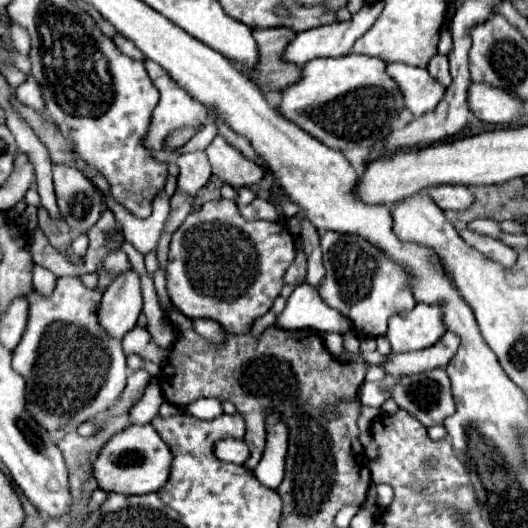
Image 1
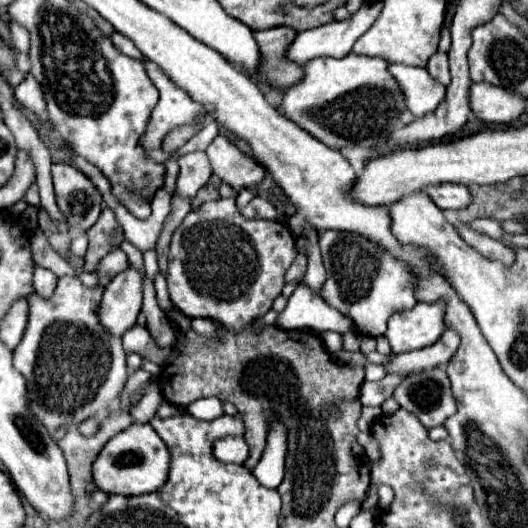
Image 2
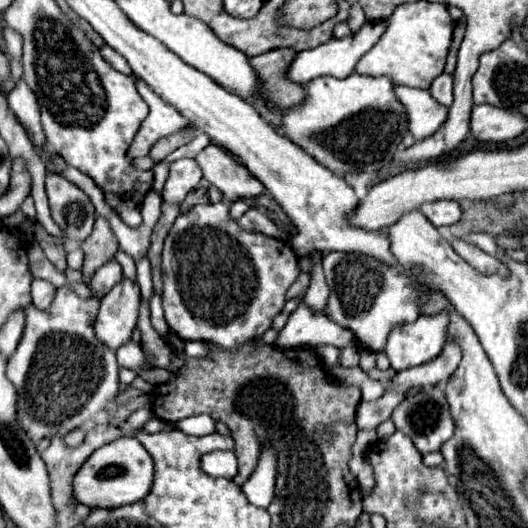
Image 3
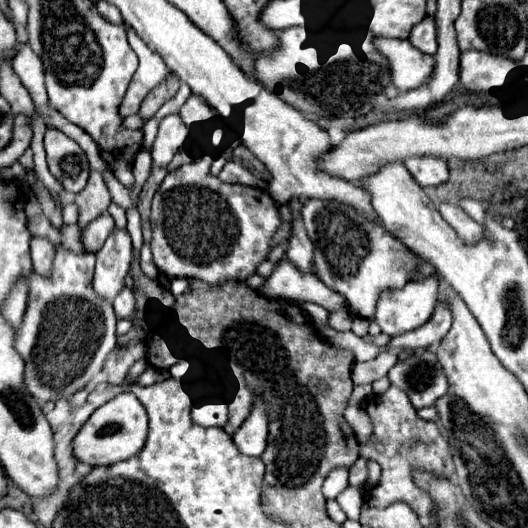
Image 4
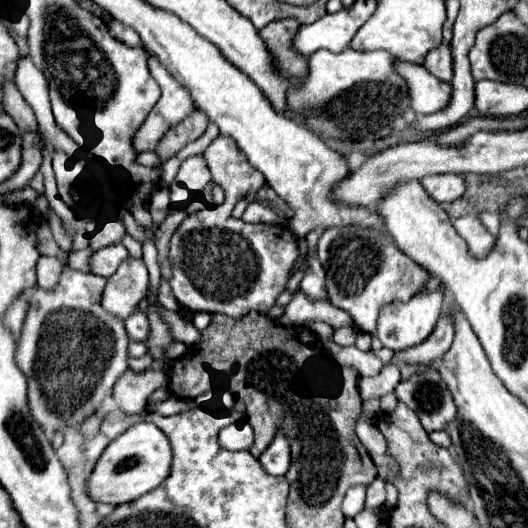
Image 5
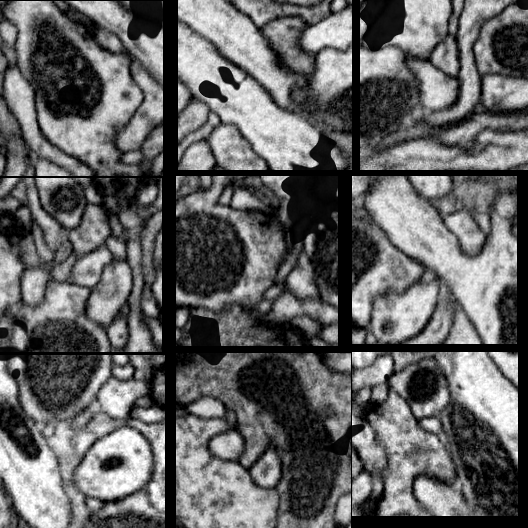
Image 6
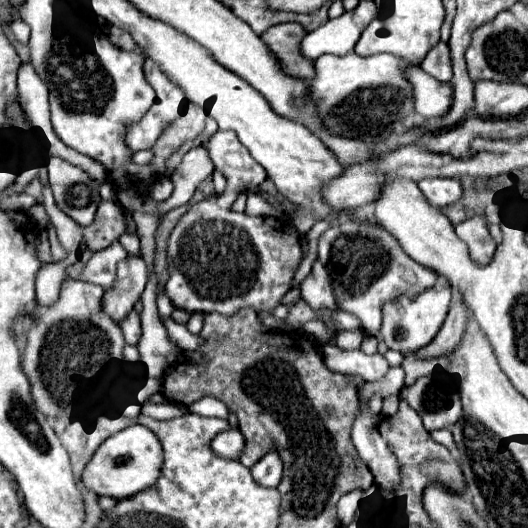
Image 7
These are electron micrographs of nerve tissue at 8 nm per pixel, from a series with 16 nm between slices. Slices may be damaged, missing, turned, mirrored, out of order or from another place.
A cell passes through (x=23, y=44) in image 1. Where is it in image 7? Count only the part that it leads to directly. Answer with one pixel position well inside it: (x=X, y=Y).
(x=19, y=29)

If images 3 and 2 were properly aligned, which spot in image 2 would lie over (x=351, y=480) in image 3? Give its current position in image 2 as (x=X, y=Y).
(x=358, y=452)

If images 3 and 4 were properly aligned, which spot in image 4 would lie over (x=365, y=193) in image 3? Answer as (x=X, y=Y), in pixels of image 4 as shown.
(x=342, y=139)

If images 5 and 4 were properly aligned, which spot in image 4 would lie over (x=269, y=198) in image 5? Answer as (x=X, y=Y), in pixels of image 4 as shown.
(x=245, y=158)

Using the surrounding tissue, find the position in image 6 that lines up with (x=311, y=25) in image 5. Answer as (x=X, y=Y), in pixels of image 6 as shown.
(x=316, y=24)

